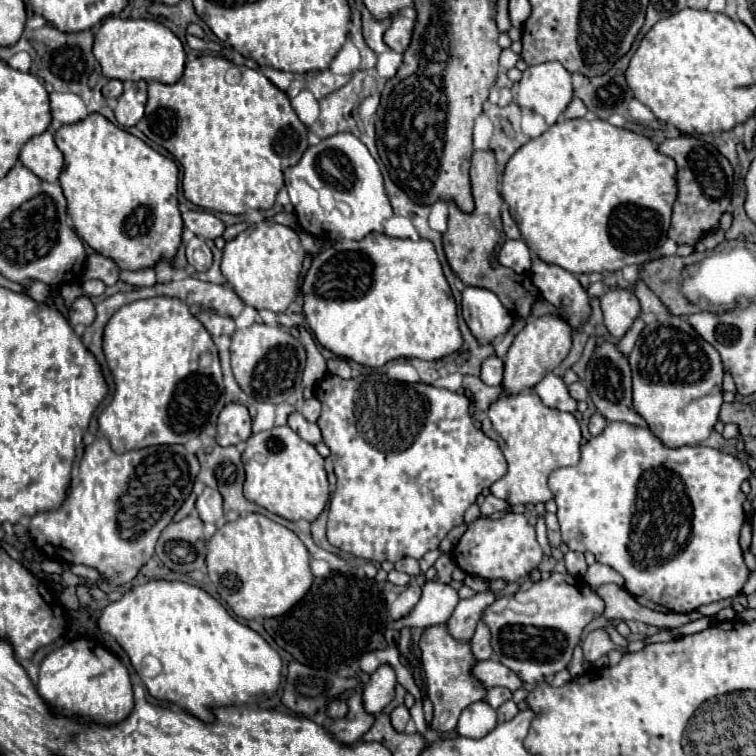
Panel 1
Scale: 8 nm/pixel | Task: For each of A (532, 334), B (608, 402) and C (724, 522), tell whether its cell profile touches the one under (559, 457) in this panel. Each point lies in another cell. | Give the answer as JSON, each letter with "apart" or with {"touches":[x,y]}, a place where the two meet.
{"A":{"touches":[518,394]},"B":"apart","C":{"touches":[561,467]}}

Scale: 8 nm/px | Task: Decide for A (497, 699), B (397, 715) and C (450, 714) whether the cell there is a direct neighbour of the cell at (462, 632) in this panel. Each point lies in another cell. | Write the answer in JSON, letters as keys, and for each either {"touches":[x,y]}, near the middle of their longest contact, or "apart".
{"A":"apart","B":"apart","C":{"touches":[452,636]}}

